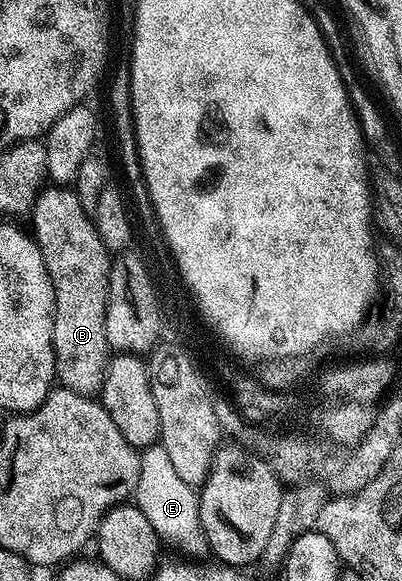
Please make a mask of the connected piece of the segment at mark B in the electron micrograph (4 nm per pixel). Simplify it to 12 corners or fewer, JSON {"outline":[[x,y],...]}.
{"outline":[[74,188],[29,220],[55,292],[55,376],[94,398],[113,257]]}

